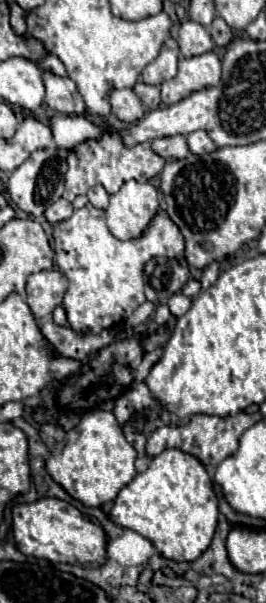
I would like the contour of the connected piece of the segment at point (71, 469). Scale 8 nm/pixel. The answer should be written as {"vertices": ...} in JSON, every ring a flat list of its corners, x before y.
{"vertices":[[94,410,84,414,80,424,76,424,74,430,68,430,66,438,56,444,52,456,46,460,46,470,72,498,86,506,102,506,114,500,120,488,134,478,134,460,136,450,130,442,126,442,114,414]]}

